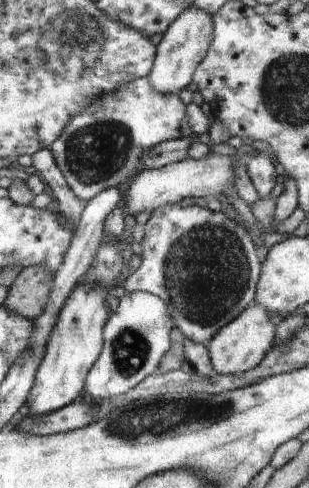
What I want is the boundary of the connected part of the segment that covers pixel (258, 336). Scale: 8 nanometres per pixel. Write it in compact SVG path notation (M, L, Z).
M256 301L251 302L239 318L233 319L207 343L213 370L218 374L231 375L252 370L264 361L265 355L273 347L273 337L276 337L275 327L273 327L267 311Z

